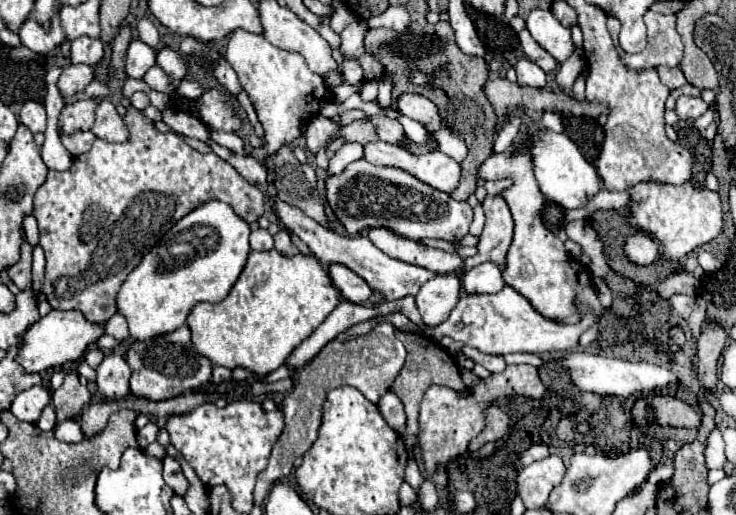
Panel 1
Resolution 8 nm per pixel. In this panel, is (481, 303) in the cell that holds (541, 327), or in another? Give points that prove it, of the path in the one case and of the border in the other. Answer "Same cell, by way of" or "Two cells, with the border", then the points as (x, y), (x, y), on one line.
Same cell, by way of (511, 327)

